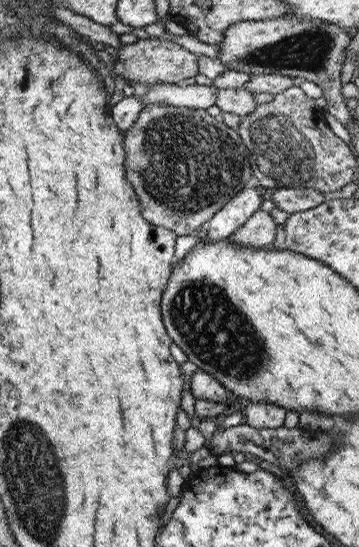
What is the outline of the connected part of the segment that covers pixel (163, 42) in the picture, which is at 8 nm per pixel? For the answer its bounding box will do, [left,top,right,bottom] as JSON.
[113,39,199,86]

